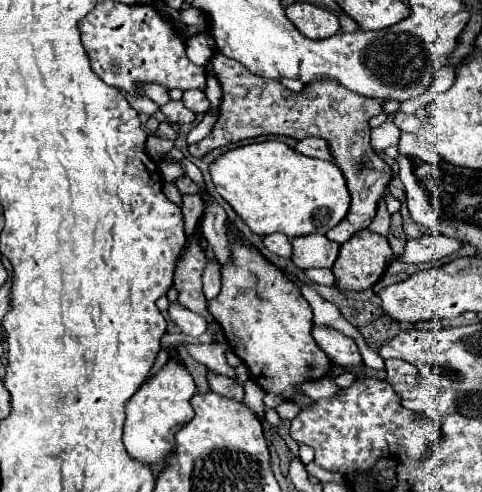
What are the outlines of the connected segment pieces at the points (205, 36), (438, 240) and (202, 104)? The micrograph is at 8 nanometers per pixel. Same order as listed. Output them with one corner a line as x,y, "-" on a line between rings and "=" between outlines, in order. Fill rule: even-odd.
197,33
187,43
187,57
197,65
205,65
213,53
215,53
215,45
209,33
=
431,231
419,239
411,239
405,245
405,253
401,255
401,259
405,263
425,263
425,261
437,261
443,259
447,255
451,255
453,251
461,249
461,241
457,239
449,239
445,235
439,235
437,231
=
193,89
193,91
185,91
181,101
183,101
185,107
189,107
193,113
207,113
207,111
211,109
209,99
205,97
205,93
203,93
203,91
197,91
197,89

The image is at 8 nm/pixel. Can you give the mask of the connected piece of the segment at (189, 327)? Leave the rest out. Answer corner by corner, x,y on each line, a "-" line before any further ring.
179,301
169,305
169,317
181,329
181,333
185,333
185,335
197,337
197,335
203,335
207,331
205,317
201,317
199,313
183,307

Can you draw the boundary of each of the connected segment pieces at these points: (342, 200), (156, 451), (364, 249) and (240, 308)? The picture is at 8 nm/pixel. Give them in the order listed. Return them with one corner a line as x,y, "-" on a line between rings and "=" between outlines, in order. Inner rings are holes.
275,139
231,149
213,161
209,171
217,193
261,237
271,233
285,233
291,239
311,233
325,235
349,211
351,197
335,163
305,157
=
169,361
149,383
143,383
141,389
125,405
127,407
125,433
123,433
125,449
133,459
151,467
155,475
167,467
169,455
173,453
175,447
177,431
193,419
193,407
189,403
193,393
195,383
187,367
177,361
=
361,229
357,231
357,235
353,235
353,239
343,243
339,249
339,257
333,265
335,285
343,291
365,291
381,279
381,275
385,273
385,267
391,261
393,261
393,251
389,251
387,239
369,229
=
231,235
229,241
233,259
231,263
221,265
223,291
209,303
209,311
221,325
233,353
247,365
251,381
267,393
285,397
299,409
309,407
313,405
313,399
299,391
299,385
327,377
333,367
333,361
311,337
311,305
303,299
297,285
287,281
257,249
237,243

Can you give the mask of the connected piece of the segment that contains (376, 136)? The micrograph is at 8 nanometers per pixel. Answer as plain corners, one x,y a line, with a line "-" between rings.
395,114
388,115
387,120
382,126
378,126
371,131
371,146
377,154
382,149
396,146
399,141
400,130
394,126
395,124
393,122

